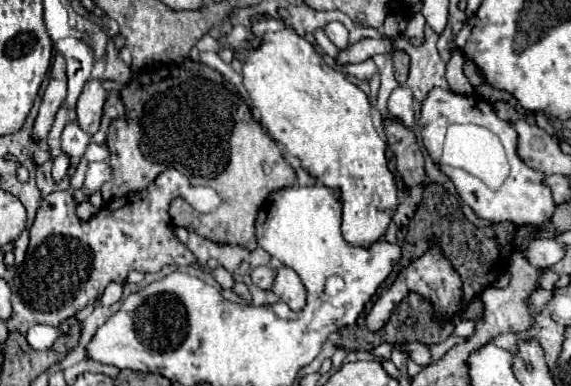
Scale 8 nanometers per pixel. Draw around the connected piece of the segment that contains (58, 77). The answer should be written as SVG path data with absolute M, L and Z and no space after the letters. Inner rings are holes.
M57 54L53 60L49 84L45 88L45 94L43 94L39 116L37 116L35 126L33 126L33 138L37 142L47 138L51 124L55 120L55 114L57 114L59 106L63 104L65 96L67 96L67 62L61 54Z

